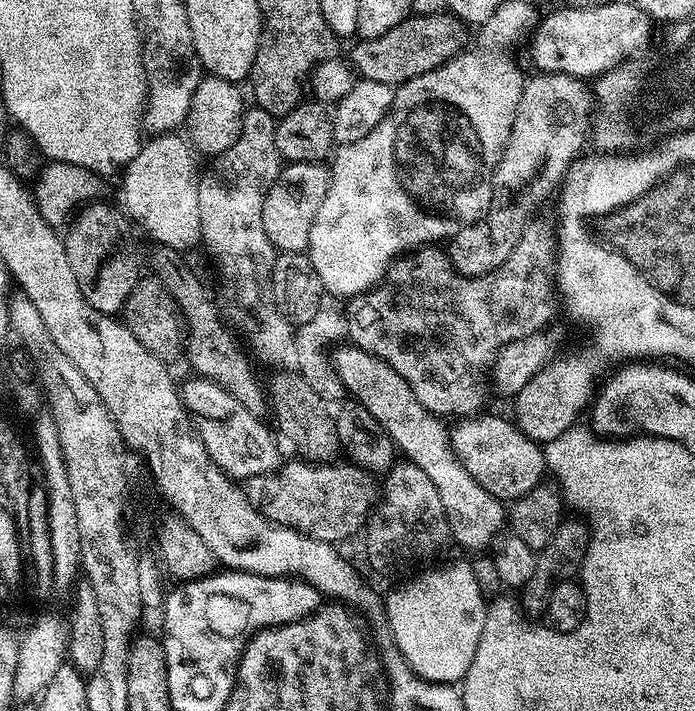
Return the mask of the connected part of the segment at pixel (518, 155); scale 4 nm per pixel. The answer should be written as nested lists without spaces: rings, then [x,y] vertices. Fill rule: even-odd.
[[[540,72],[535,75],[529,75],[524,81],[510,138],[492,175],[492,205],[477,224],[458,230],[458,234],[447,241],[448,260],[462,276],[485,276],[510,258],[510,250],[514,250],[524,233],[529,231],[528,219],[535,214],[536,204],[542,203],[551,192],[553,195],[559,189],[564,173],[573,161],[573,153],[582,152],[589,139],[590,125],[594,120],[593,89],[581,77],[567,76],[565,72]]]

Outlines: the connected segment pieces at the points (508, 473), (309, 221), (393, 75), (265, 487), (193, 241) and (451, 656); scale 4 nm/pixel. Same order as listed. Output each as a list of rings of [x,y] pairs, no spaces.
[[[504,416],[468,418],[468,432],[472,434],[468,438],[472,448],[468,450],[468,465],[464,468],[467,472],[474,472],[474,474],[470,474],[470,478],[474,478],[474,482],[478,482],[482,486],[482,490],[494,494],[494,498],[498,498],[502,502],[511,502],[526,495],[527,492],[534,491],[536,485],[545,479],[546,465],[543,447],[537,441],[530,439],[523,430],[517,428],[509,417],[508,420]]]
[[[323,163],[319,164],[290,164],[281,167],[278,178],[268,187],[262,202],[262,230],[266,230],[266,238],[270,238],[272,247],[277,253],[304,252],[310,238],[310,226],[314,226],[314,214],[318,214],[318,206],[322,206],[322,198],[326,196],[330,172]]]
[[[447,10],[431,12],[428,16],[412,14],[378,38],[357,39],[352,48],[350,63],[365,80],[399,86],[430,70],[441,68],[447,60],[465,51],[464,31],[464,21]]]
[[[293,459],[293,464],[281,463],[275,472],[268,472],[265,476],[252,476],[243,481],[242,491],[246,499],[260,511],[264,519],[293,528],[303,536],[315,536],[317,540],[336,546],[347,536],[365,527],[366,521],[374,507],[374,492],[369,473],[356,467],[351,462],[330,462],[328,464],[314,464],[303,459]]]
[[[161,133],[150,139],[141,145],[138,154],[123,169],[123,211],[144,228],[157,245],[187,252],[201,241],[201,223],[198,221],[200,165],[196,162],[195,151],[183,135]]]
[[[467,559],[444,564],[441,568],[431,568],[417,571],[413,580],[398,585],[389,594],[388,601],[385,604],[383,601],[382,612],[384,608],[388,615],[391,643],[400,651],[413,672],[423,680],[433,680],[435,684],[455,685],[463,681],[466,670],[470,670],[470,662],[474,662],[474,650],[478,650],[478,638],[482,638],[486,597],[478,590],[478,582],[474,582],[474,570]]]

